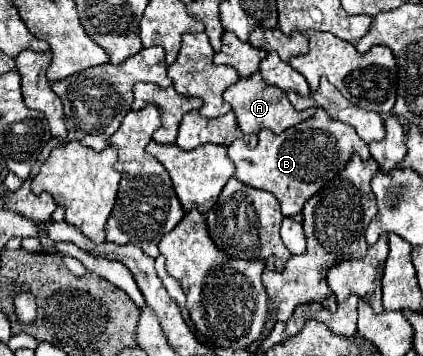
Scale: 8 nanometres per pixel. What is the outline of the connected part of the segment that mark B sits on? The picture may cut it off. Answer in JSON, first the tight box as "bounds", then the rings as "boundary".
{"bounds":[229,109,371,217],"boundary":[[[317,109],[311,119],[279,135],[269,129],[263,129],[259,133],[257,147],[249,147],[243,139],[235,139],[229,145],[229,159],[235,163],[235,177],[249,187],[273,193],[281,203],[281,211],[285,217],[301,213],[305,201],[309,201],[317,191],[321,191],[325,183],[335,179],[355,153],[361,159],[371,157],[369,147],[363,139],[359,139],[355,129],[347,123],[329,117],[325,109]]]}

